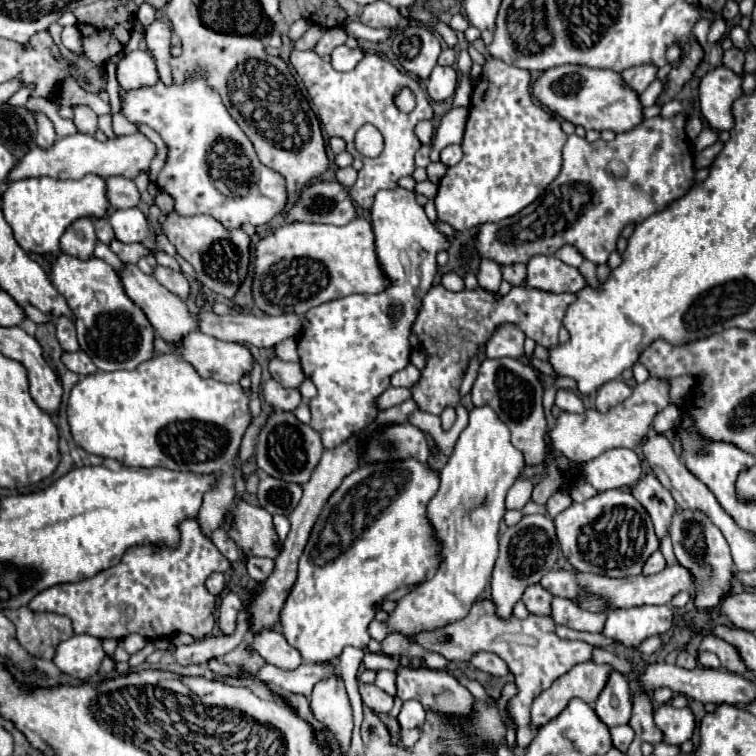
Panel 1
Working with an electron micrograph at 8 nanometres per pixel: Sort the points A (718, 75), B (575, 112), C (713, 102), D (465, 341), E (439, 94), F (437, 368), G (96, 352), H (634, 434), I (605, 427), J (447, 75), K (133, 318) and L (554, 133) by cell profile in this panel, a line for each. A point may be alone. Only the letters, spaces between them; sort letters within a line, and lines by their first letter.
A C
B
D F
E J
G K
H I
L

